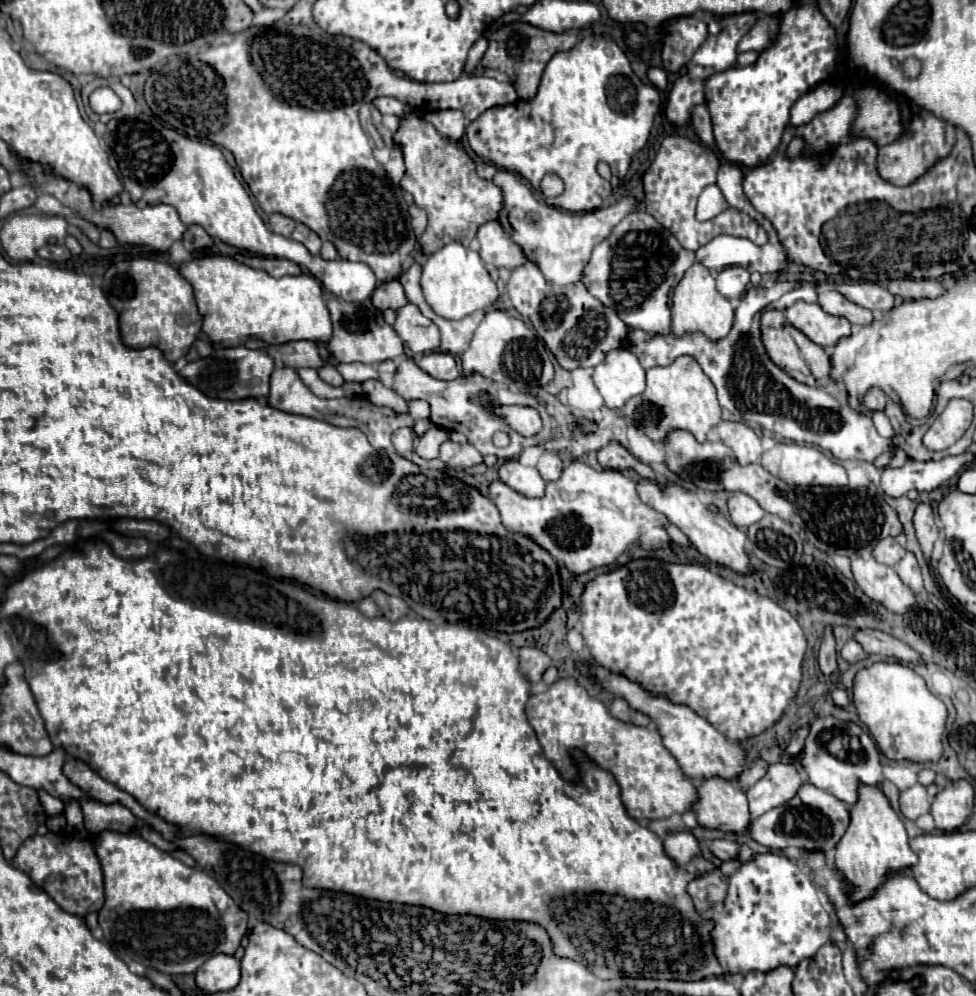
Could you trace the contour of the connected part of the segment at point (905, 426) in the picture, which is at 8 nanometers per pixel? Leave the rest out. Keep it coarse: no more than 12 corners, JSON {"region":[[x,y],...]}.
{"region":[[894,401],[886,403],[886,417],[894,427],[894,445],[910,459],[932,457],[922,445],[928,425],[910,425]]}

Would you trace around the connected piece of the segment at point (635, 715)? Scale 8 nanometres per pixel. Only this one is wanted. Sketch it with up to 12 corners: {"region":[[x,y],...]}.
{"region":[[614,699],[610,713],[632,725],[650,725],[650,717]]}

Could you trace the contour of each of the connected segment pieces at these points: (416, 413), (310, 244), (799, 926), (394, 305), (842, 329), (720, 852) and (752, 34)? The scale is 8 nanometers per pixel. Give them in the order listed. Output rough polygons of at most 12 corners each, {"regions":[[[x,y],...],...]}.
{"regions":[[[420,399],[410,403],[412,419],[430,417],[430,405]],[[298,223],[292,239],[306,245],[312,255],[320,253],[322,239]],[[784,855],[726,877],[712,945],[728,977],[796,967],[832,906]],[[394,279],[376,287],[372,305],[380,311],[408,303],[402,285]],[[798,301],[784,317],[824,349],[852,333],[844,317]],[[714,839],[710,851],[720,861],[736,857],[738,843]],[[762,17],[740,39],[738,51],[762,51],[774,41],[778,21]]]}

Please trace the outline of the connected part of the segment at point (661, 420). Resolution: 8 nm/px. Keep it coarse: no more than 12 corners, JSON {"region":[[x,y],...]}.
{"region":[[694,357],[646,371],[620,415],[654,443],[720,423],[712,381]]}

